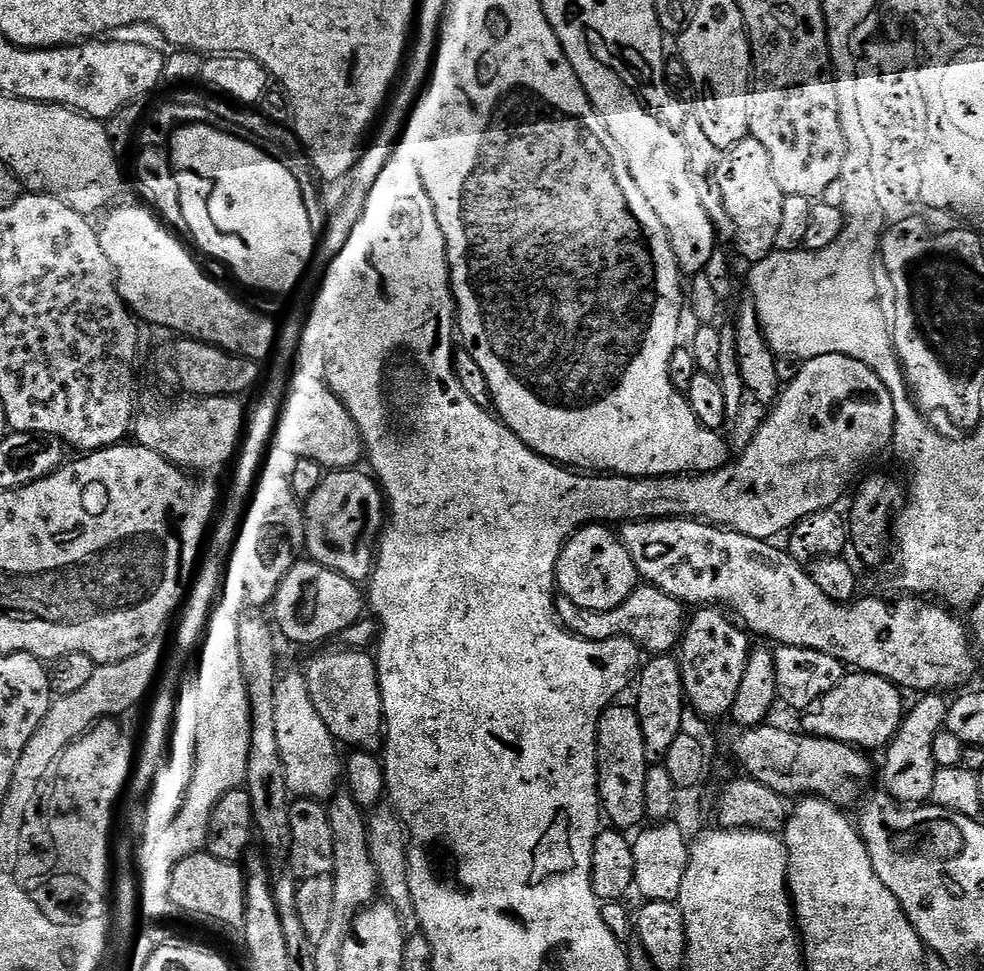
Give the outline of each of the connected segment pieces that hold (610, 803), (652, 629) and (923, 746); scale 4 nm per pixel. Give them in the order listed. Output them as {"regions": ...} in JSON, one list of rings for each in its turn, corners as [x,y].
{"regions":[[[[613,706],[608,709],[600,722],[600,798],[603,811],[613,820],[615,827],[629,830],[635,824],[643,825],[648,816],[648,773],[650,771],[650,753],[644,737],[639,711],[635,707],[620,708]]],[[[651,586],[637,587],[632,597],[622,606],[614,610],[586,610],[567,598],[561,599],[558,604],[560,620],[574,635],[584,640],[606,642],[607,640],[633,640],[648,654],[672,654],[677,651],[686,633],[685,605],[660,588]]],[[[924,694],[916,705],[911,705],[905,715],[899,731],[888,745],[884,756],[884,784],[887,795],[897,804],[915,806],[932,799],[935,774],[938,765],[934,756],[935,736],[946,728],[948,722],[949,701],[943,700],[940,694]]]]}

